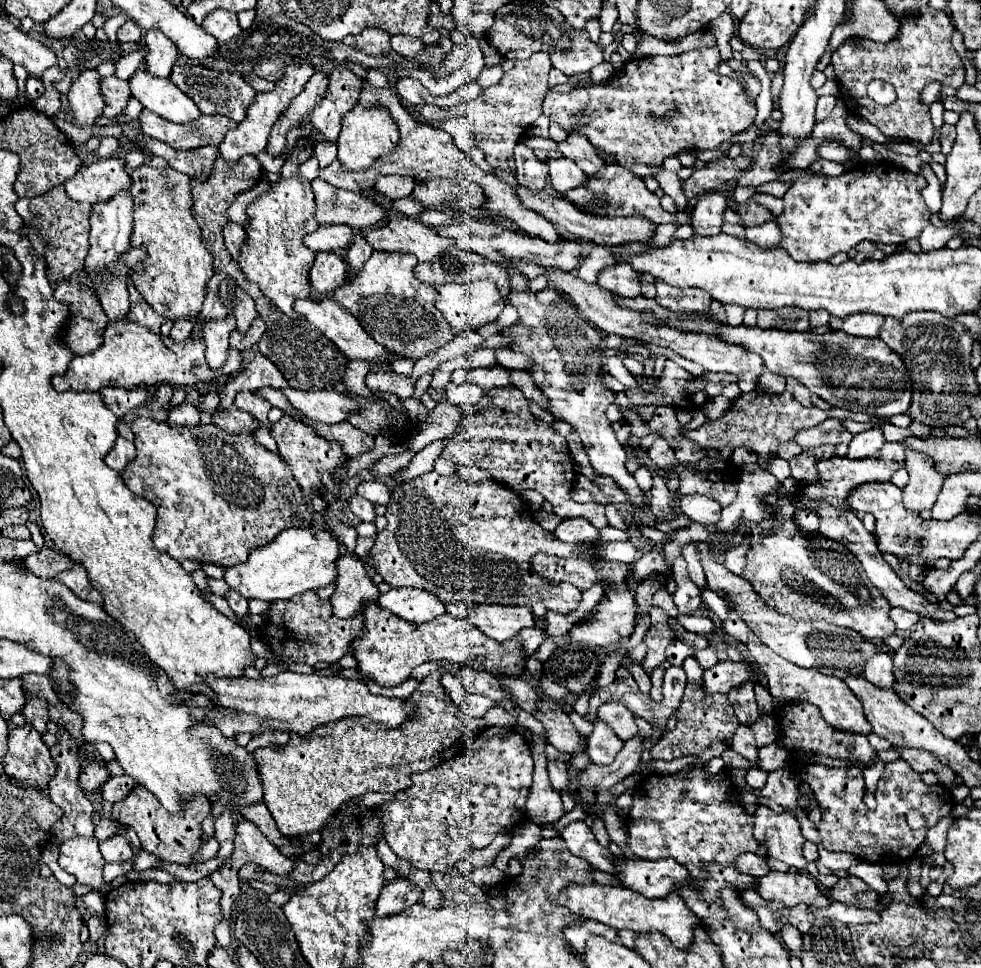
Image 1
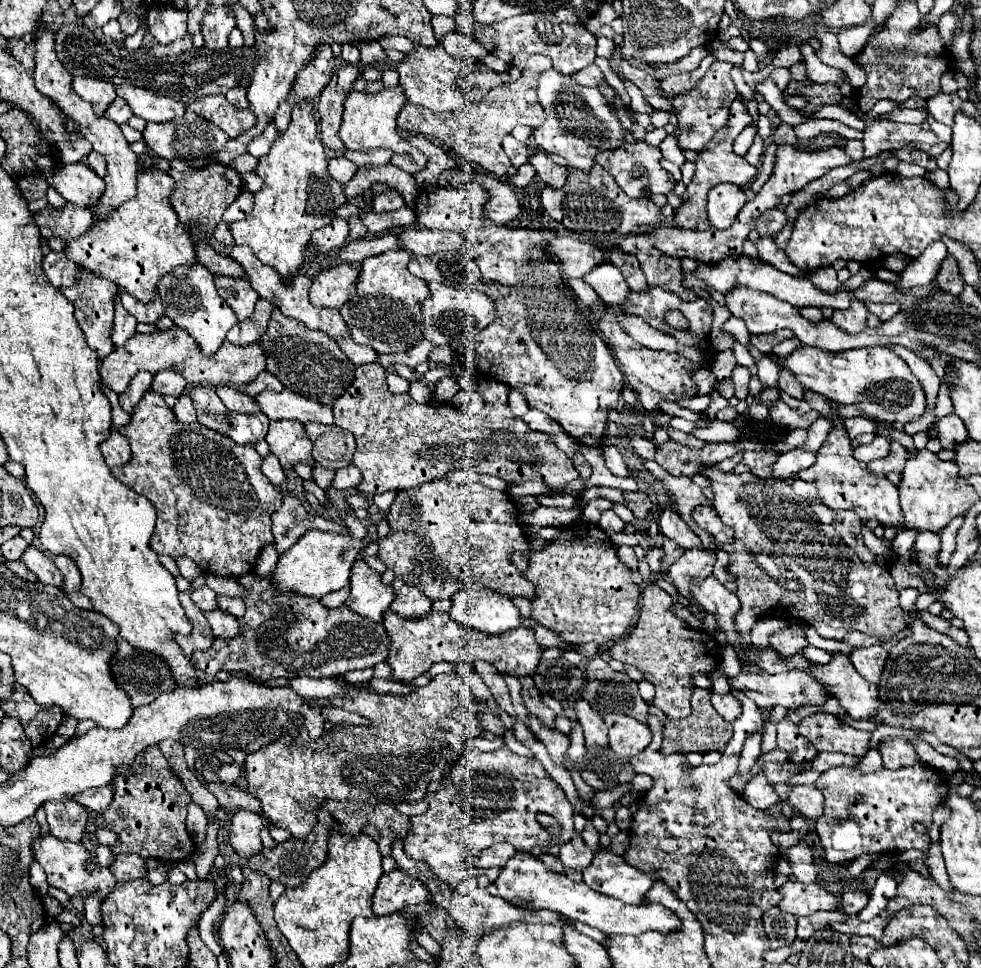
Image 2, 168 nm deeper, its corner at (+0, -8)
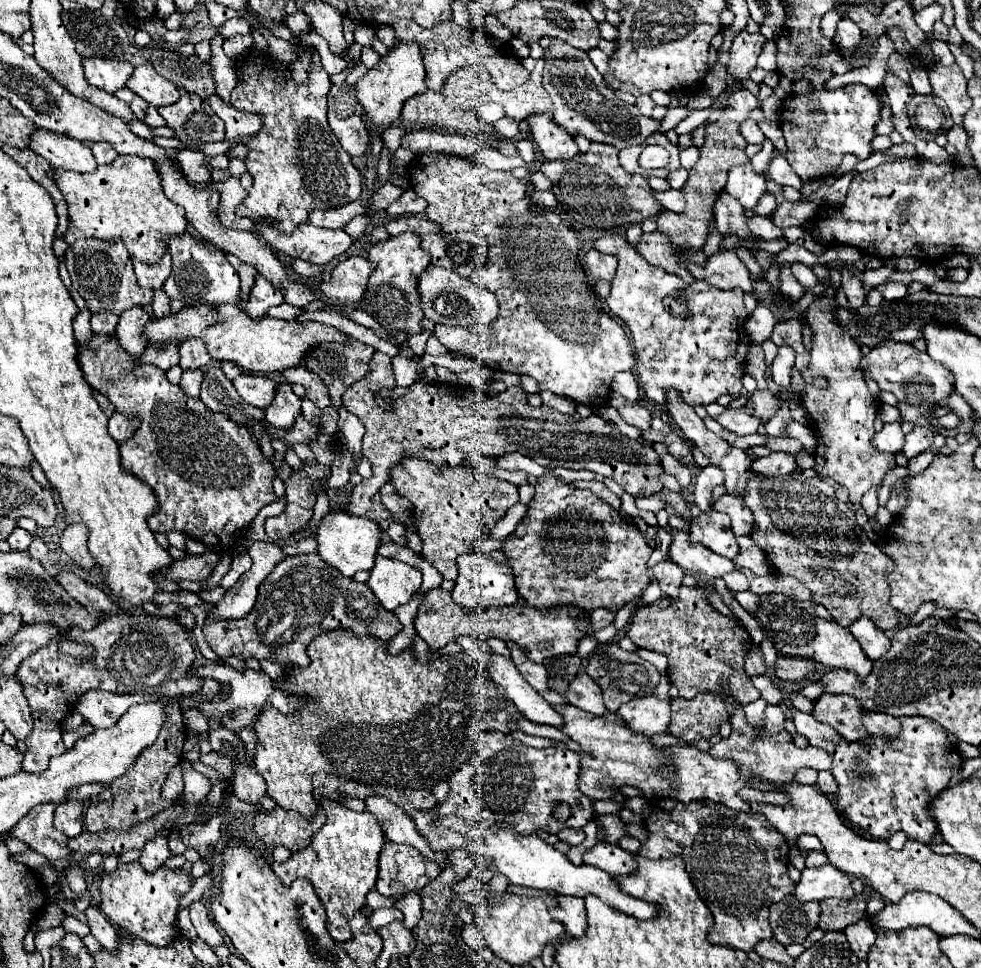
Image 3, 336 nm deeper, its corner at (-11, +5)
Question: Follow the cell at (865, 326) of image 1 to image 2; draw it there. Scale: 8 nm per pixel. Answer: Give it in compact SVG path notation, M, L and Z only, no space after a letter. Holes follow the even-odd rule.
M858 300L856 304L852 304L852 308L848 308L848 312L834 312L830 320L838 328L854 334L854 332L862 332L866 328L866 316L868 316L868 310Z

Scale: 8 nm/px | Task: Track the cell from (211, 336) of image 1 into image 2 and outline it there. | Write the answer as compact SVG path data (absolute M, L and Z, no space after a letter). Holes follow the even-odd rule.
M202 264L180 266L180 268L174 268L170 274L162 276L158 284L158 294L164 304L166 316L176 326L188 330L194 336L194 340L200 344L206 356L212 356L220 348L220 344L226 340L226 332L238 322L232 308L228 308L228 304L220 300L214 286L212 272Z

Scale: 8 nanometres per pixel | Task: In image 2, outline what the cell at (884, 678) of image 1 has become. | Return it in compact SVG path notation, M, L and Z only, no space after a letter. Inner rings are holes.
M860 646L860 648L854 648L850 654L850 660L858 670L858 674L870 680L872 684L880 680L886 658L888 658L888 652L884 646Z

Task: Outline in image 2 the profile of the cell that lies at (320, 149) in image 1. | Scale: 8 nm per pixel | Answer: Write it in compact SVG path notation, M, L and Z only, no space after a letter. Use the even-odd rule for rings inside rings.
M336 156L336 158L332 158L330 164L328 164L330 176L332 176L334 180L338 180L340 184L346 184L346 182L356 174L356 170L358 170L358 168L356 168L350 160L346 160L344 156Z

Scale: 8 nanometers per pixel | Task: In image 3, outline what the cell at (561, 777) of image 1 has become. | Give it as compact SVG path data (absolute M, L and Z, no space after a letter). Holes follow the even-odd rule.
M493 653L491 665L487 667L495 683L499 683L509 699L515 703L515 707L533 723L541 725L551 725L561 729L563 727L563 717L555 711L551 703L547 703L517 671L513 661L503 659L501 655Z

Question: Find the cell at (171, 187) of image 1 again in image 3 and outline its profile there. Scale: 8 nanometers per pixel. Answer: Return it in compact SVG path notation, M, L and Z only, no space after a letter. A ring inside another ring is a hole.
M121 155L115 163L101 165L87 175L57 171L55 181L69 203L71 223L65 233L69 245L77 239L103 239L107 243L121 241L131 259L151 265L163 259L169 249L169 239L173 235L183 235L187 229L183 207L163 193L159 165L151 159Z

